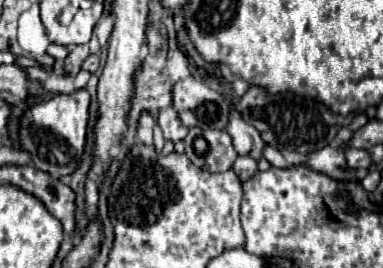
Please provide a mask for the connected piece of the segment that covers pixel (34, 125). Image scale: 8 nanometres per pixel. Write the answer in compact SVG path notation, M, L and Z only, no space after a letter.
M87 90L75 94L57 94L49 100L43 100L31 106L19 128L21 146L31 152L33 166L51 174L53 178L69 176L81 166L81 156L87 142L87 124L89 124L89 94Z

